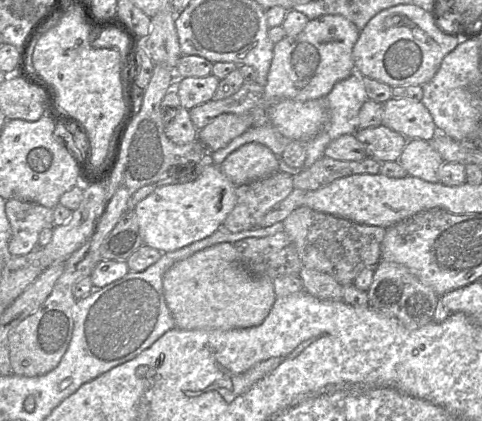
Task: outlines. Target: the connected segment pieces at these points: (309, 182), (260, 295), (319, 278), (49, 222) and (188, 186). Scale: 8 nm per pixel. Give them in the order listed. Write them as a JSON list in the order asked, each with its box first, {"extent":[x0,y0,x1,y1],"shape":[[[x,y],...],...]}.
[{"extent":[293,156,381,190],"shape":[[[323,156],[293,176],[294,189],[318,190],[336,179],[354,174],[380,174],[381,163],[367,157],[361,161],[334,160]]]},{"extent":[163,243,276,330],"shape":[[[219,243],[176,262],[163,276],[163,290],[167,306],[175,321],[175,328],[183,330],[254,327],[266,319],[276,300],[273,280],[251,274],[240,262],[233,243]]]},{"extent":[299,266,343,301],"shape":[[[303,266],[299,277],[303,291],[325,301],[343,301],[343,286],[327,273]]]},{"extent":[5,199,54,257],"shape":[[[9,199],[5,203],[5,213],[9,220],[12,235],[8,244],[8,249],[12,257],[22,256],[30,253],[34,248],[41,248],[37,246],[39,233],[44,228],[54,228],[53,223],[53,208],[47,208],[35,202],[23,201],[19,199]]]},{"extent":[134,164,236,253],"shape":[[[212,164],[191,182],[163,185],[134,208],[143,245],[162,253],[172,252],[204,239],[221,229],[236,205],[236,186]]]}]

